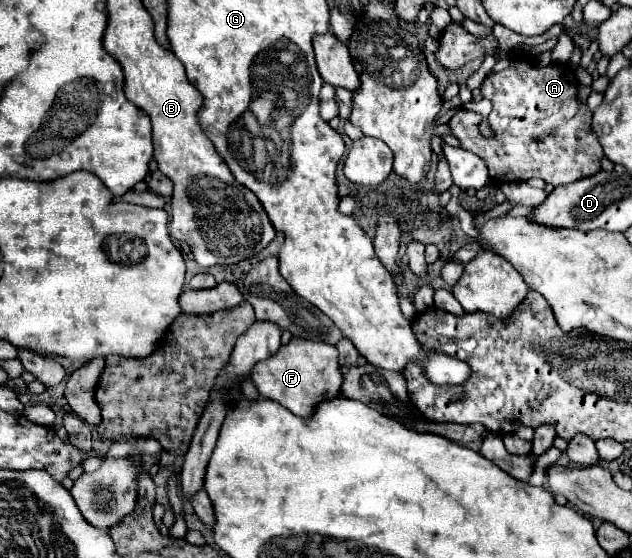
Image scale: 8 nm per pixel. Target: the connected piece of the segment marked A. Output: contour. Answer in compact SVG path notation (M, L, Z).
M515 58L511 60L509 68L489 74L481 84L481 94L493 102L493 110L487 116L493 138L485 138L479 132L481 114L471 110L457 110L453 118L447 122L451 134L459 140L459 146L463 150L469 150L477 156L481 156L487 162L489 174L493 180L505 184L505 182L525 182L529 178L541 178L553 186L569 184L579 178L587 178L595 174L601 168L603 148L597 140L597 134L591 130L591 110L587 104L577 100L577 88L579 82L573 74L573 70L567 64L549 64L549 66L537 66L531 60Z

